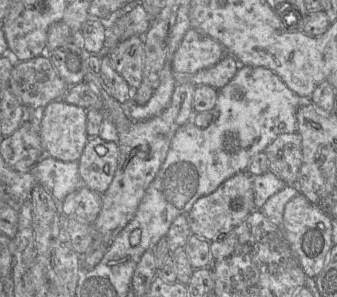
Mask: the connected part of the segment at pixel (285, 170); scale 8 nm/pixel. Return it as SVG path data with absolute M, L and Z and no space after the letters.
M295 131L277 136L264 150L269 161L269 172L285 185L296 185L302 163L301 137Z

